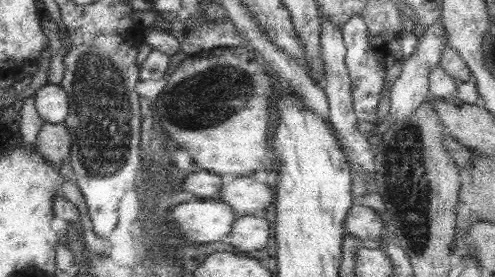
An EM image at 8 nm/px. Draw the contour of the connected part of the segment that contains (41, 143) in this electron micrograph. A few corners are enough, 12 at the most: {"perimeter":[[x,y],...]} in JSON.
{"perimeter":[[46,122],[38,151],[62,167],[72,153],[65,123]]}

